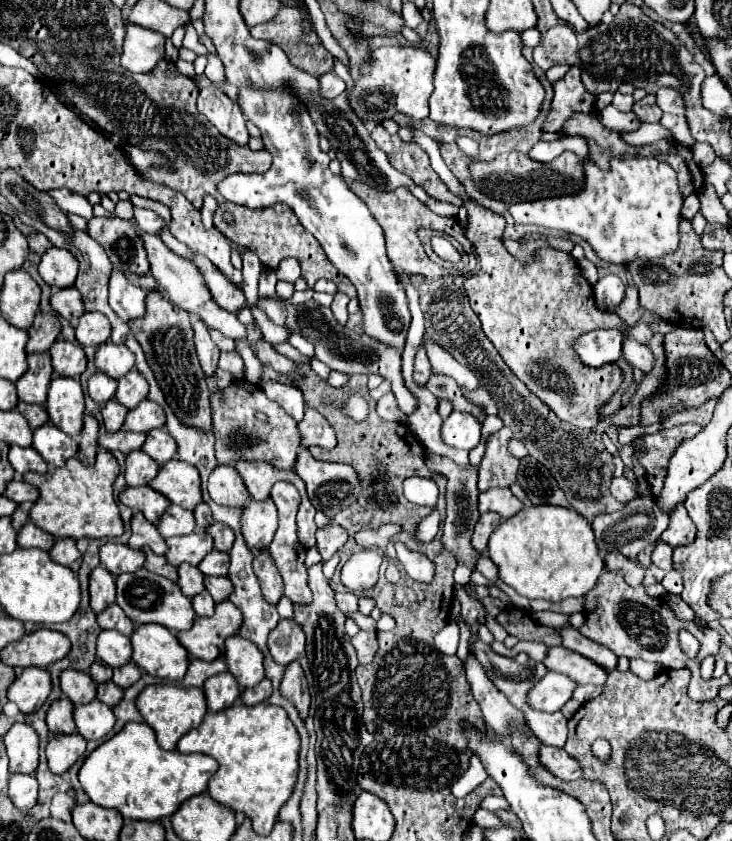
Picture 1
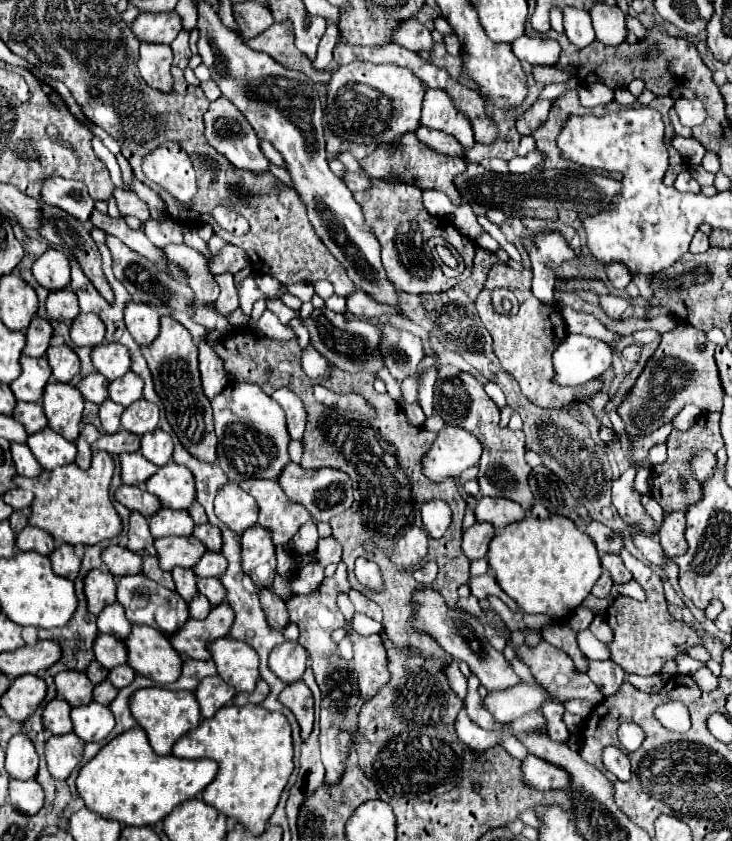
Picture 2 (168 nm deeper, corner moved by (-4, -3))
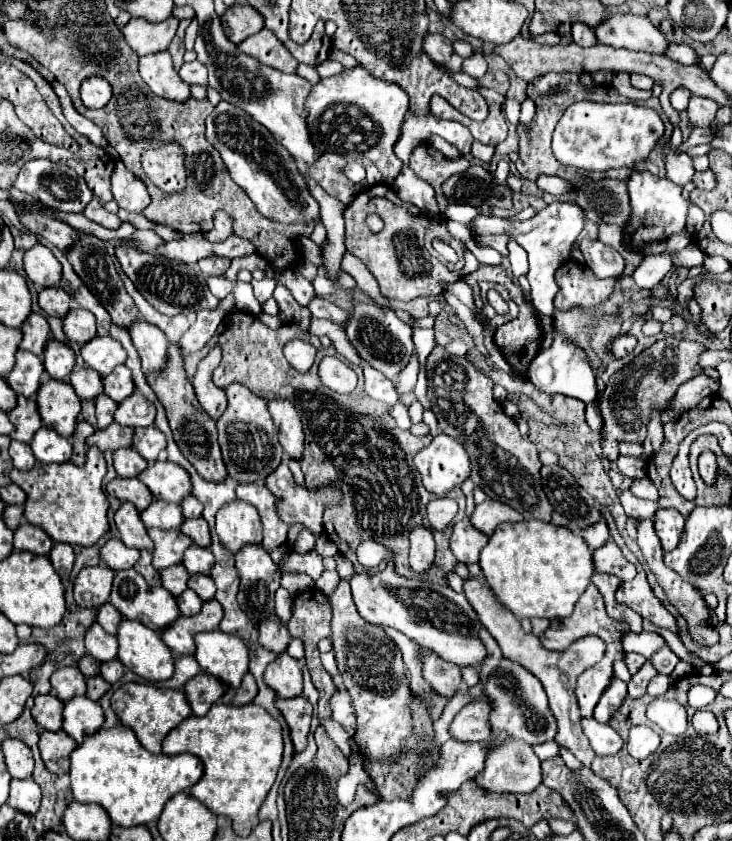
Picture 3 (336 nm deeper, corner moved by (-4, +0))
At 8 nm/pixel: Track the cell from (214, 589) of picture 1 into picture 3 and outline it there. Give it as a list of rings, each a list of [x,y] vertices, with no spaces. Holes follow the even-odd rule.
[[[191,574],[187,586],[189,586],[201,600],[213,598],[215,588],[213,588],[213,580],[209,580],[207,574]]]

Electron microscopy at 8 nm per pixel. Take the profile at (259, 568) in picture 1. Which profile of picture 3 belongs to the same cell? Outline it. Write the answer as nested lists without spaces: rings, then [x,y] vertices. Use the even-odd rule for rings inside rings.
[[[271,620],[269,624],[259,626],[259,646],[273,652],[283,654],[287,650],[287,644],[291,642],[291,636],[285,626],[279,624],[279,620]]]

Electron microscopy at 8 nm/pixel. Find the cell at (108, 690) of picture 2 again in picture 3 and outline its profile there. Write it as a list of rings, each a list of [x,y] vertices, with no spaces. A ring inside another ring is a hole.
[[[99,674],[93,676],[93,678],[87,678],[85,682],[87,682],[87,692],[85,692],[85,696],[89,696],[91,700],[99,700],[99,698],[109,690],[109,686],[111,686],[111,684],[107,684]]]

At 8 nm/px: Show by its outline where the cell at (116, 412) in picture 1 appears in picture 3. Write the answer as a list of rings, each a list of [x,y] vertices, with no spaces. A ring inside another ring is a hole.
[[[101,394],[95,398],[95,416],[97,416],[97,426],[107,428],[113,422],[113,414],[117,410],[117,402],[111,400],[109,396]]]

